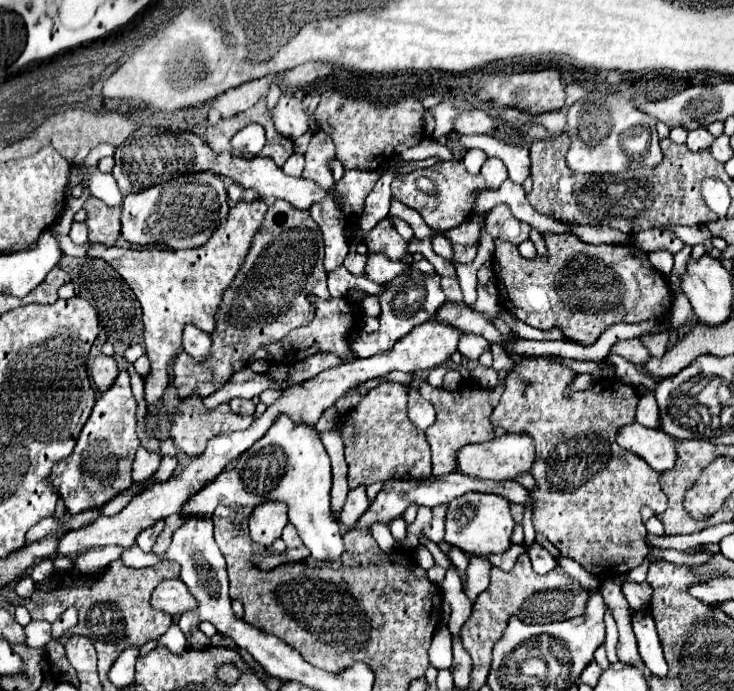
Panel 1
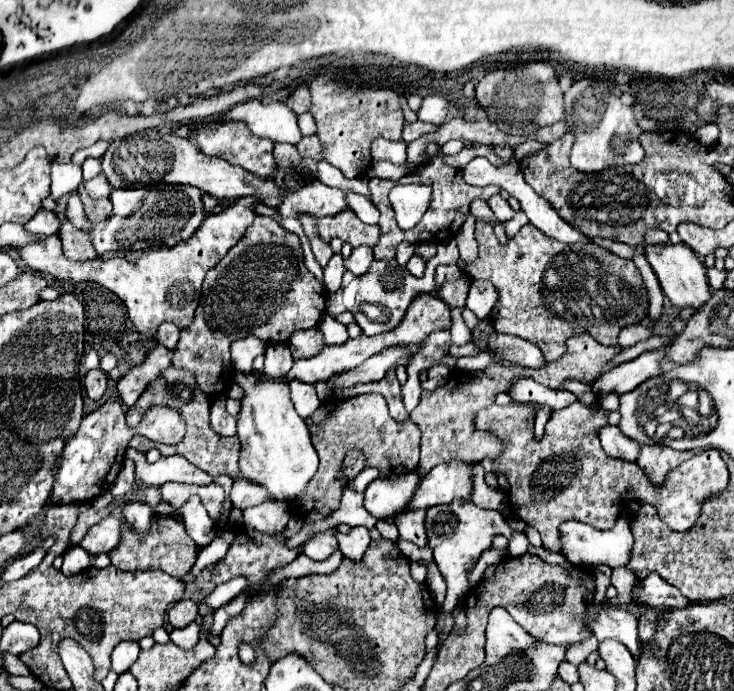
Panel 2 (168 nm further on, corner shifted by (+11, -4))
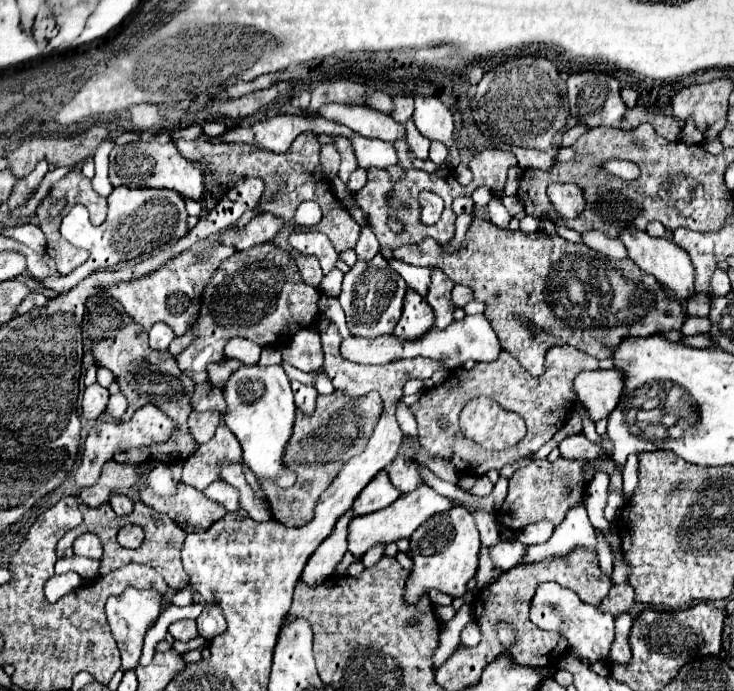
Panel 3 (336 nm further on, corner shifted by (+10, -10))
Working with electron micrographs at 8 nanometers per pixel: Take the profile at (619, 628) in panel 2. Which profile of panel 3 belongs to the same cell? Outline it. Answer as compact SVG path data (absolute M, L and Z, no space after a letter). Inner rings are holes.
M554 582L540 584L530 608L530 620L542 630L554 630L568 640L568 650L578 654L582 660L596 662L606 658L608 642L614 642L614 624L616 618L610 612L602 612L596 606L584 604L572 590L562 588Z

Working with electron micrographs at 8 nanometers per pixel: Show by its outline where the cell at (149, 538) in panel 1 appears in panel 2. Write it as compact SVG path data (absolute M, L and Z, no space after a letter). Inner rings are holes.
M129 502L129 504L125 504L121 510L123 510L125 520L127 520L137 532L147 532L149 520L151 520L151 516L153 516L151 506L147 506L147 504L143 504L143 502Z

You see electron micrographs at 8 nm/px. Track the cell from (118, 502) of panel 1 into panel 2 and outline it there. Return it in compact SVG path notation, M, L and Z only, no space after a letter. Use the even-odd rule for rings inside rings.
M127 450L127 458L131 458L137 466L137 484L145 482L145 484L163 486L167 482L181 482L181 484L211 484L213 482L213 476L189 464L183 456L161 458L159 462L149 464L145 460L145 454L137 450Z

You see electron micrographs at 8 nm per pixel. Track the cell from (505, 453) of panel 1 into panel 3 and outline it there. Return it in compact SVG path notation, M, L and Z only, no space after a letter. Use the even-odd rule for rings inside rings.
M422 484L418 486L416 490L408 492L408 494L402 494L392 506L384 508L384 510L378 510L374 514L366 514L366 516L356 516L352 518L350 522L350 534L348 534L348 550L356 556L364 554L368 548L372 548L374 544L382 542L382 544L388 544L388 542L396 542L400 538L410 538L412 532L426 520L430 518L432 514L436 512L444 512L444 510L450 510L454 506L454 500L448 498L448 496L442 496L442 494L436 494L434 488Z

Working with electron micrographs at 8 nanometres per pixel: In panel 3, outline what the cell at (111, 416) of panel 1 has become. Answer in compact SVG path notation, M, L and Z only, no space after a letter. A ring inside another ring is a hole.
M151 403L138 409L128 422L100 422L100 424L96 424L88 432L88 438L84 442L84 450L82 450L82 456L80 456L76 474L74 474L76 486L80 490L94 486L98 482L100 474L102 474L104 464L110 462L110 460L114 460L114 454L126 452L126 450L132 450L132 448L168 442L172 438L174 430L176 428L174 428L172 418L166 416L166 414L162 414L162 410L158 410L158 407Z

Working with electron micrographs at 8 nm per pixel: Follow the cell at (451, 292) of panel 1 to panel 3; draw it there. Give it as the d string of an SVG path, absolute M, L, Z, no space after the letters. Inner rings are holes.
M456 284L454 290L452 290L452 302L456 308L464 308L464 304L472 302L474 296L472 296L472 290L468 286L462 286L462 284Z

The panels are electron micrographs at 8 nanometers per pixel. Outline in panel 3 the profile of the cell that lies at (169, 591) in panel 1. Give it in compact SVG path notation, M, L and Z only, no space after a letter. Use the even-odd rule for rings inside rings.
M178 620L174 624L170 624L168 632L174 636L174 640L182 640L182 642L188 642L192 638L198 636L196 632L196 620Z

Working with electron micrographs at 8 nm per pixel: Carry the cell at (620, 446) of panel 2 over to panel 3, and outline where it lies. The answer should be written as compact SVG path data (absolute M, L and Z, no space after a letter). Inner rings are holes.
M574 434L574 436L564 438L558 448L560 448L560 454L564 458L570 458L570 460L598 458L602 454L612 456L612 450L614 450L608 436L604 436L600 442L590 442L584 434Z

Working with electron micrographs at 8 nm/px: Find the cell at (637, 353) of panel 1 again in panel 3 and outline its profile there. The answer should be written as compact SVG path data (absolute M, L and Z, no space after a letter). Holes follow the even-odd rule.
M554 346L546 354L546 372L540 378L530 376L518 360L502 350L502 354L494 362L478 362L472 370L466 368L456 368L450 372L444 384L432 386L424 392L424 396L410 406L410 410L416 416L418 422L418 440L420 446L430 454L444 458L456 466L460 474L470 474L470 476L482 476L490 468L500 470L502 466L516 462L524 458L530 452L540 450L564 424L568 414L574 410L576 404L576 394L574 394L574 378L584 372L584 370L598 370L598 360L580 352L574 346ZM474 396L486 396L494 402L498 402L506 410L514 410L526 420L528 434L512 446L512 450L502 450L502 452L488 452L480 444L468 440L460 426L458 426L458 416L466 402L470 402ZM446 418L448 426L442 428L438 422Z

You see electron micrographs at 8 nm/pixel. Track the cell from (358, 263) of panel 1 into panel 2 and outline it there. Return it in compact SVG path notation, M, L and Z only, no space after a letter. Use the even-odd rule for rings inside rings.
M335 254L329 264L323 268L323 284L327 292L335 292L341 286L341 276L343 276L343 258L341 254Z

